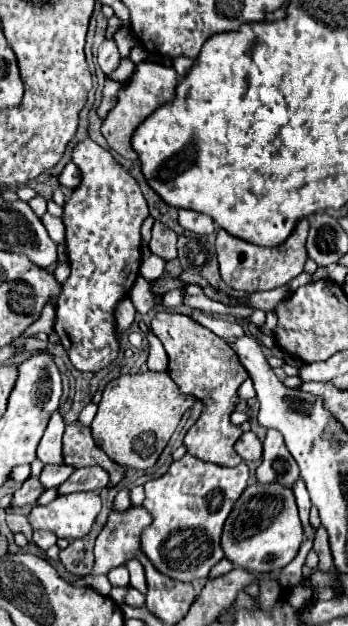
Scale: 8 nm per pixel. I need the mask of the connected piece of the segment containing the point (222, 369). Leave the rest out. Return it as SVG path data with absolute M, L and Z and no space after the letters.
M156 313L150 323L150 331L162 341L168 353L168 375L172 381L180 387L182 393L202 401L202 413L198 421L184 435L186 451L206 463L216 463L222 467L238 465L242 459L234 451L234 443L242 435L242 429L232 425L230 415L240 399L238 387L248 379L248 373L242 369L240 361L236 361L230 345L182 313Z

